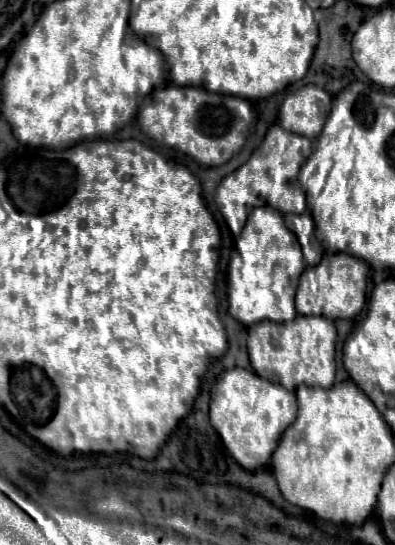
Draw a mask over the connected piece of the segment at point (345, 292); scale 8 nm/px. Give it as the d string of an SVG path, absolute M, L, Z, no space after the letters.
M327 253L319 265L307 267L295 297L297 313L301 315L321 315L327 319L351 319L365 305L369 265L347 253Z

